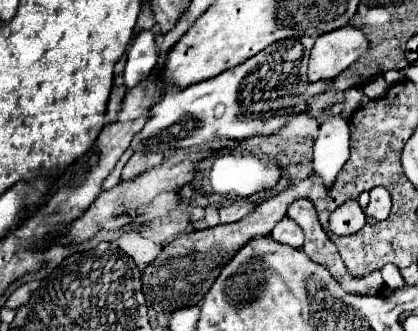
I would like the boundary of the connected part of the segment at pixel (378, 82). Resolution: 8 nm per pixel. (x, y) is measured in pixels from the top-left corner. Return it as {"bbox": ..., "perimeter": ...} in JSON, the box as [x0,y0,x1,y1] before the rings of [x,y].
{"bbox":[361,75,387,99],"perimeter":[[[379,75],[379,77],[371,79],[371,81],[367,81],[361,89],[363,89],[363,93],[365,93],[369,99],[379,99],[379,97],[387,91],[387,83],[385,83],[385,79]]]}

